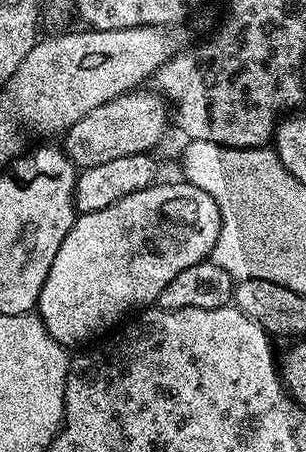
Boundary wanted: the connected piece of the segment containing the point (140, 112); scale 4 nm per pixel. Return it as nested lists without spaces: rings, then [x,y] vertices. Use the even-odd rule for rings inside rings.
[[[142,87],[132,93],[124,93],[111,99],[103,107],[95,107],[88,115],[83,115],[63,134],[63,148],[70,161],[78,170],[87,167],[99,167],[99,163],[108,163],[110,159],[119,159],[122,155],[149,153],[165,137],[165,128],[170,128],[171,113],[162,94]]]

